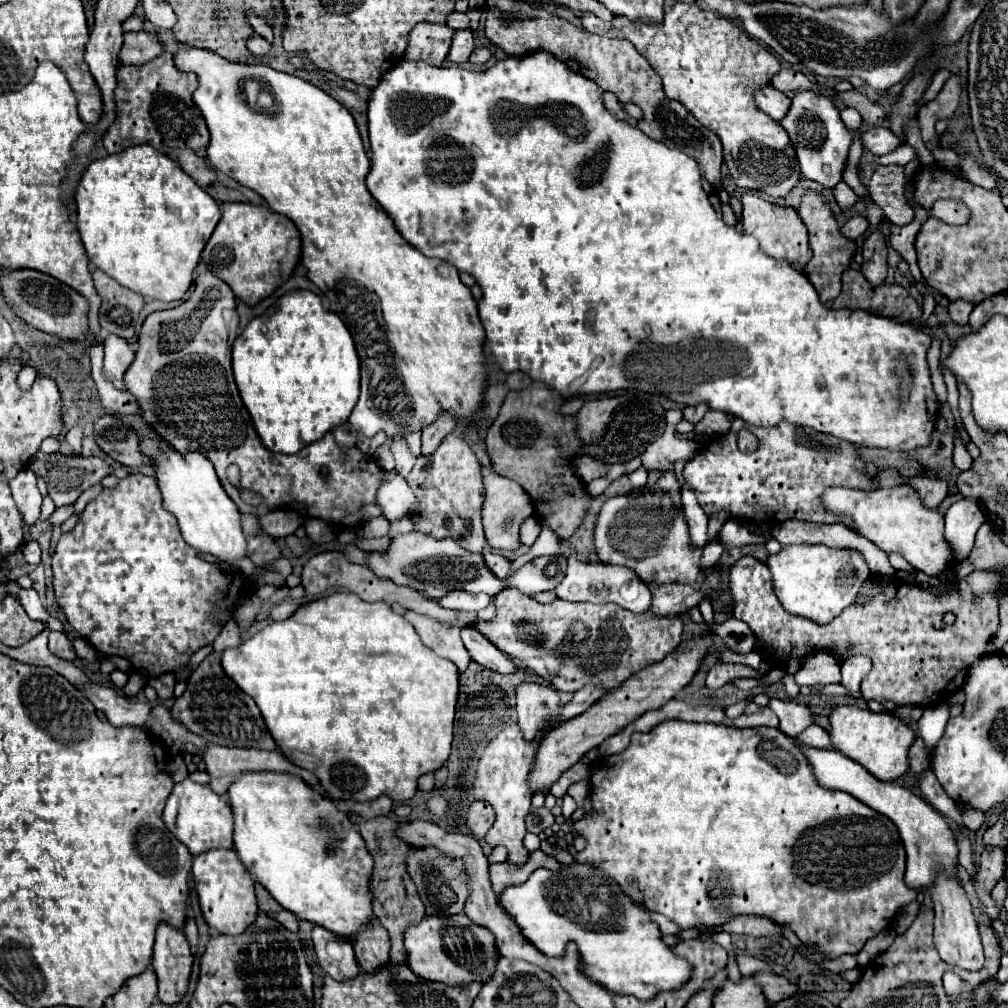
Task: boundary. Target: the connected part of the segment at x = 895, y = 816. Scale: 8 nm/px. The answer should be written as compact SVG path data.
M797 740L797 744L805 752L805 756L807 756L807 760L809 760L809 764L811 764L811 768L813 768L813 772L815 772L821 786L831 788L831 790L847 792L847 794L855 796L857 800L861 800L863 804L867 804L869 808L885 814L889 820L895 822L895 826L899 828L905 852L907 852L905 884L909 888L921 888L921 886L927 888L929 884L933 884L933 868L937 868L937 864L941 864L941 868L949 868L949 872L953 872L953 876L959 878L957 844L955 844L953 830L949 828L945 818L929 802L915 796L911 790L903 788L903 784L899 784L899 782L881 782L881 780L877 780L861 764L857 764L855 760L843 756L841 752L809 748L809 746L801 744L799 740Z

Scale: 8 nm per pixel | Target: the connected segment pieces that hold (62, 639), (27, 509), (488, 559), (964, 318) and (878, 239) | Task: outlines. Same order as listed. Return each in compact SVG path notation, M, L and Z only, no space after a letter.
M49 632L49 650L55 656L59 656L63 660L69 660L69 662L73 662L77 658L71 640L63 632Z
M27 468L21 470L17 478L13 478L9 482L13 498L17 502L17 508L21 512L23 524L25 526L33 526L39 520L39 512L41 512L41 494L37 490L37 478L35 474Z
M483 552L483 560L487 564L487 568L497 574L497 578L505 578L507 576L507 570L509 570L509 560L505 560L501 554L495 554L495 552Z
M957 300L957 302L951 302L949 304L949 316L955 324L959 326L965 326L969 322L969 314L973 310L973 304L969 302L963 302L963 300Z
M873 232L863 244L863 276L873 284L883 284L887 278L887 246L881 232Z

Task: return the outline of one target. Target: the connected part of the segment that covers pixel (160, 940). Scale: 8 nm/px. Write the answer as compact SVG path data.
M159 924L155 936L153 970L159 980L159 1000L163 1004L177 1004L183 1000L189 988L191 966L193 956L185 934L169 924Z

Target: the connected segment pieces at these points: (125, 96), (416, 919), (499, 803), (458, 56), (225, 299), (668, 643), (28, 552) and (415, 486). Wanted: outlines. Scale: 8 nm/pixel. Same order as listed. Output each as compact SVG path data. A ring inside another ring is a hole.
M163 52L147 66L119 66L115 88L115 122L103 136L109 154L121 152L135 144L151 144L153 148L191 148L203 150L209 144L209 130L193 104L197 76L175 68L173 54Z
M351 814L351 822L357 826L359 834L363 836L363 840L367 844L369 854L375 860L375 868L373 868L373 876L371 876L373 912L375 912L375 918L379 920L379 924L391 936L391 962L393 964L405 964L407 962L405 946L403 946L405 928L419 924L421 918L425 918L423 902L419 900L417 888L415 888L413 880L409 878L409 874L405 870L405 856L409 852L409 844L401 842L395 836L397 820L393 820L393 818L379 816L379 818L373 818L373 820L363 820L363 818L357 818L355 814Z
M517 724L507 726L495 740L493 744L487 746L483 758L479 760L479 770L477 770L477 780L471 786L471 792L475 792L475 796L479 800L489 802L495 812L497 812L497 820L493 824L493 828L487 832L485 840L491 846L505 846L509 850L509 860L517 862L517 864L525 864L529 852L523 846L523 836L527 834L525 830L525 816L529 814L531 808L531 798L533 792L527 784L527 772L531 770L531 762L535 760L535 752L537 752L539 744L527 744L523 740L523 734L519 730Z
M457 30L447 58L449 58L451 62L455 62L455 64L463 64L463 62L469 60L469 56L471 56L473 50L475 50L473 32L471 32L471 30Z
M205 270L197 276L195 292L187 302L173 310L161 310L147 316L139 332L135 360L125 372L127 390L139 400L145 422L175 450L183 454L197 450L209 456L225 492L237 504L241 514L265 516L269 506L293 504L301 514L345 526L363 524L381 516L381 510L375 504L375 494L383 480L383 470L361 450L353 448L343 454L331 432L297 454L275 454L261 444L231 372L227 322L233 314L233 290ZM231 464L239 466L239 486L233 486L227 478L227 468ZM241 490L259 494L263 504L245 504Z
M507 588L495 596L497 616L493 622L473 622L471 626L485 634L501 652L511 656L521 668L533 670L545 678L555 690L577 692L585 684L595 684L603 688L617 688L629 676L637 674L641 668L661 662L673 648L679 646L683 634L683 622L679 616L653 616L651 612L635 614L623 610L617 604L589 604L589 602L565 602L555 600L551 604L539 604L531 596Z
M27 542L27 544L23 544L21 546L21 554L23 554L23 558L25 558L25 562L27 564L39 564L41 562L41 548L39 548L39 544L37 542Z
M449 434L431 456L421 456L421 464L415 464L407 476L419 506L417 514L411 516L417 530L431 534L435 538L453 538L461 548L481 554L487 546L483 526L481 526L481 508L485 502L485 488L481 476L481 464L477 462L469 444Z

